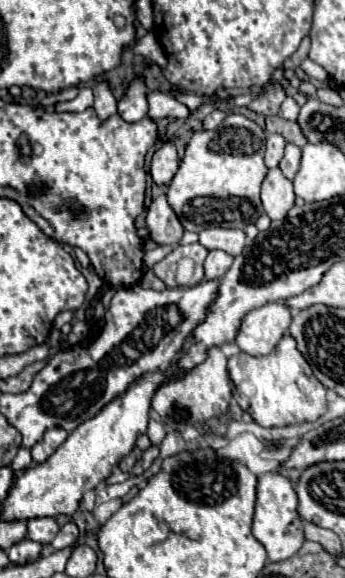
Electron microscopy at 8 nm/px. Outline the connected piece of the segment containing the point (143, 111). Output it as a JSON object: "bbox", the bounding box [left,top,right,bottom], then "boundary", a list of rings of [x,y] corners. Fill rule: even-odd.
{"bbox":[118,75,148,121],"boundary":[[[136,75],[128,87],[124,97],[118,101],[118,113],[124,117],[124,121],[138,121],[148,115],[148,103],[146,103],[146,81],[144,77]]]}

